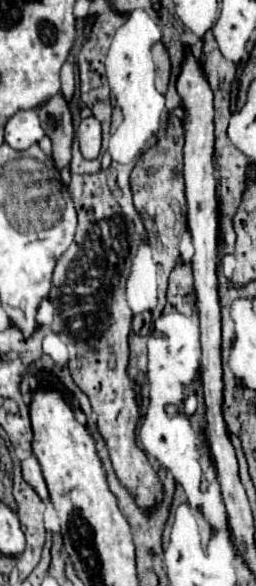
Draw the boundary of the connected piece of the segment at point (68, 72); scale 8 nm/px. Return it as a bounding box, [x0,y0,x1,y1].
[61,62,75,100]

